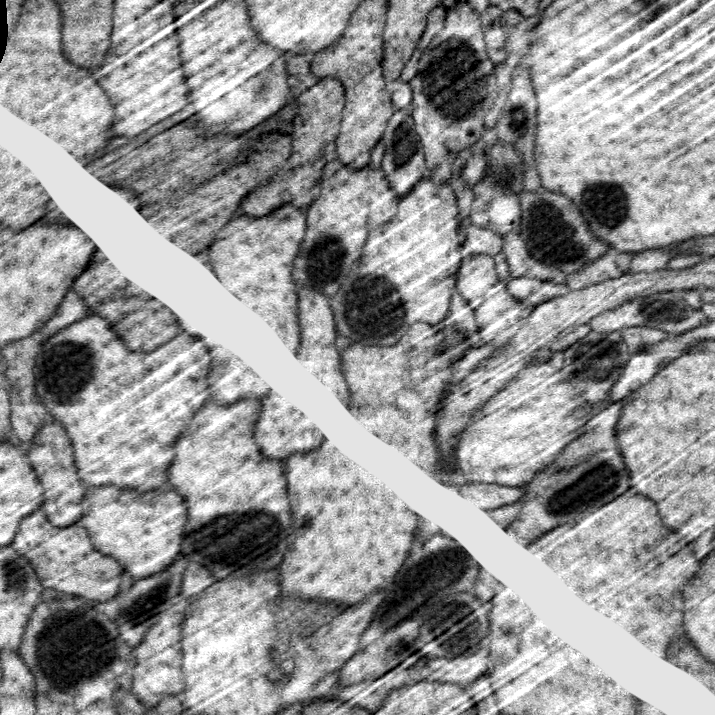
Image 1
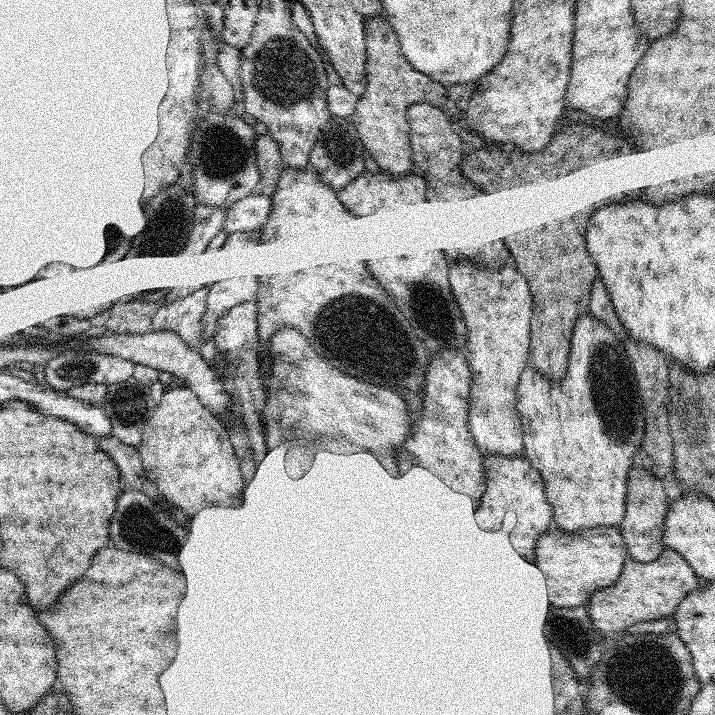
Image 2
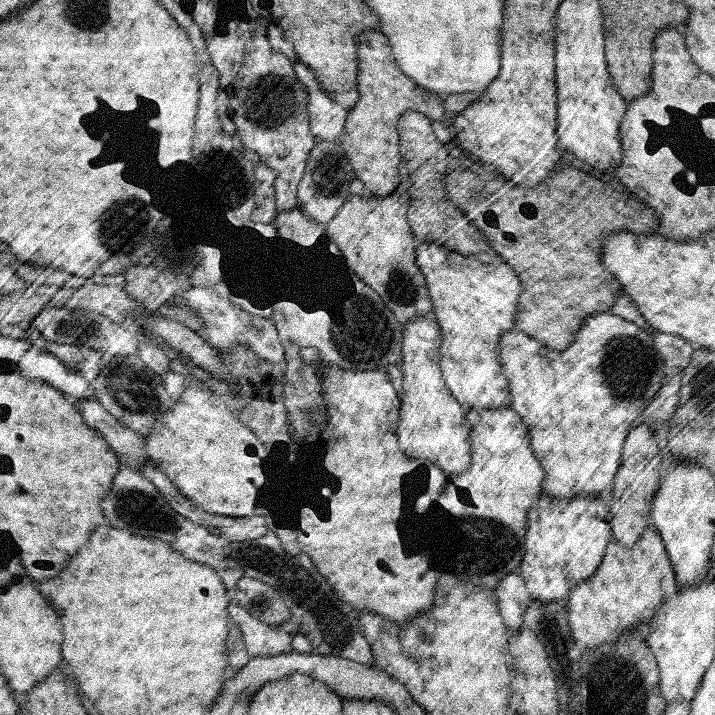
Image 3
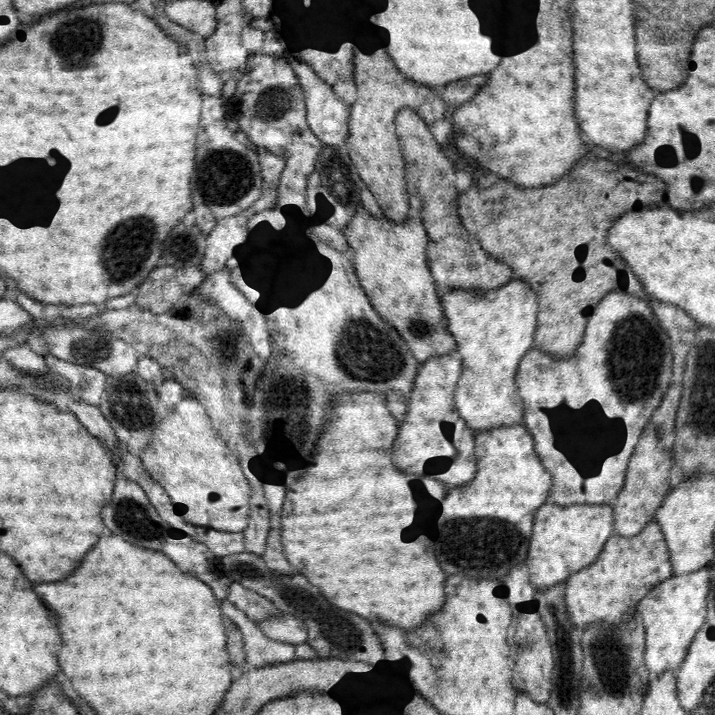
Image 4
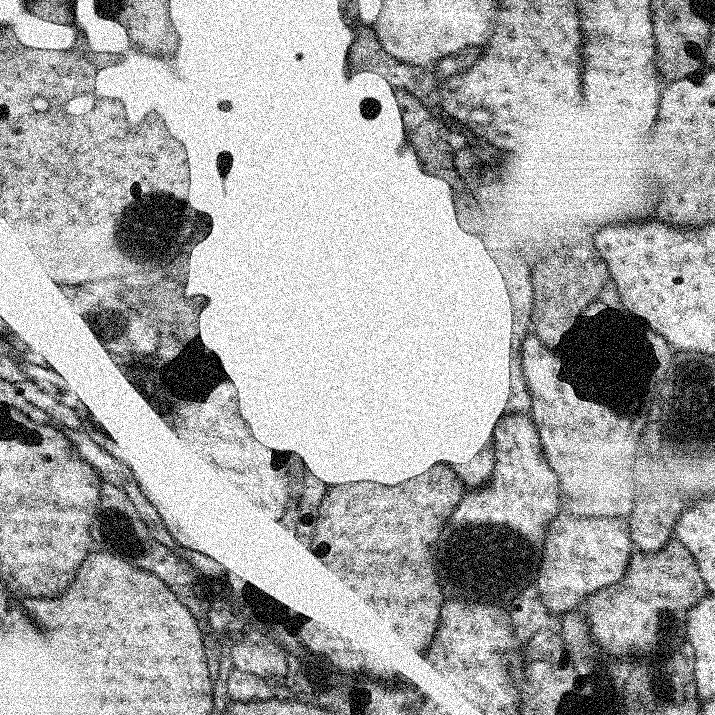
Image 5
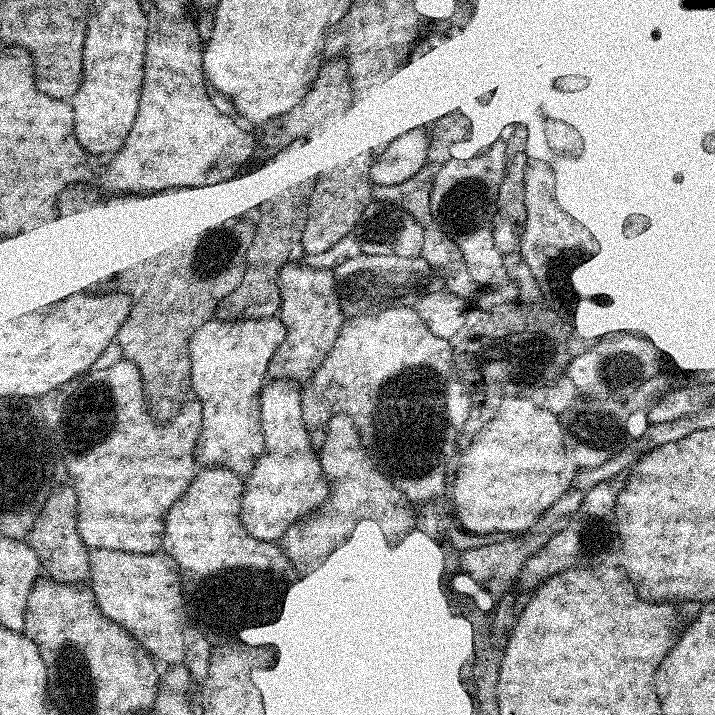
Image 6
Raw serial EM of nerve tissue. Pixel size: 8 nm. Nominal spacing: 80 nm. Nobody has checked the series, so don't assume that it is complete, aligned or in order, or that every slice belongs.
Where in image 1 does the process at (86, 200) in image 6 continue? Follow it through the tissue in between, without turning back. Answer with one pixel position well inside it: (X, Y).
(168, 166)

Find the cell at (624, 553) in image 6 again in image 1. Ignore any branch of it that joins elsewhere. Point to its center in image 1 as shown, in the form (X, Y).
(687, 438)

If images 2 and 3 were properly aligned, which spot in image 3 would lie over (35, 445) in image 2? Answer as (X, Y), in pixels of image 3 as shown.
(21, 409)

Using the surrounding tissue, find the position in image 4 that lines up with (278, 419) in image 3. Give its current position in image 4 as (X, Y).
(252, 428)

